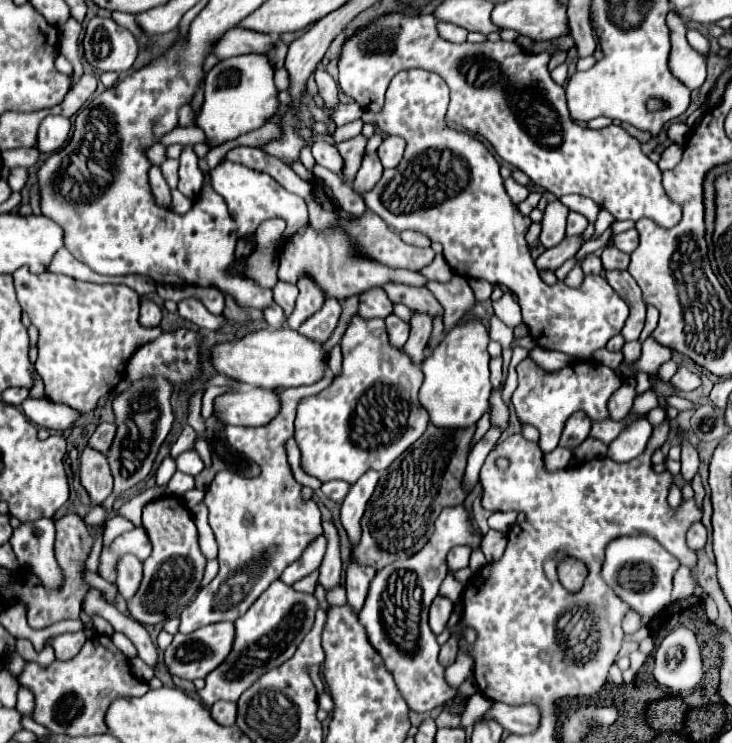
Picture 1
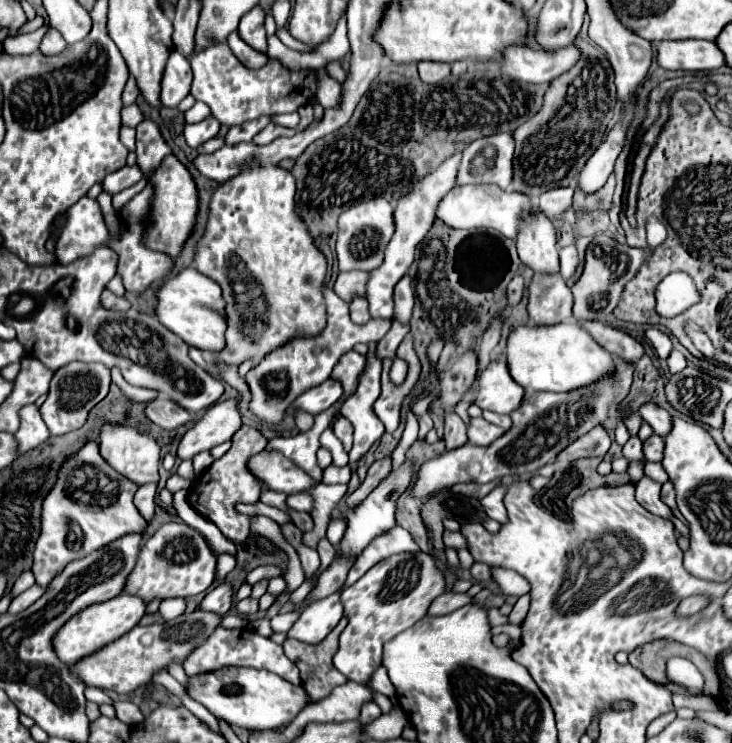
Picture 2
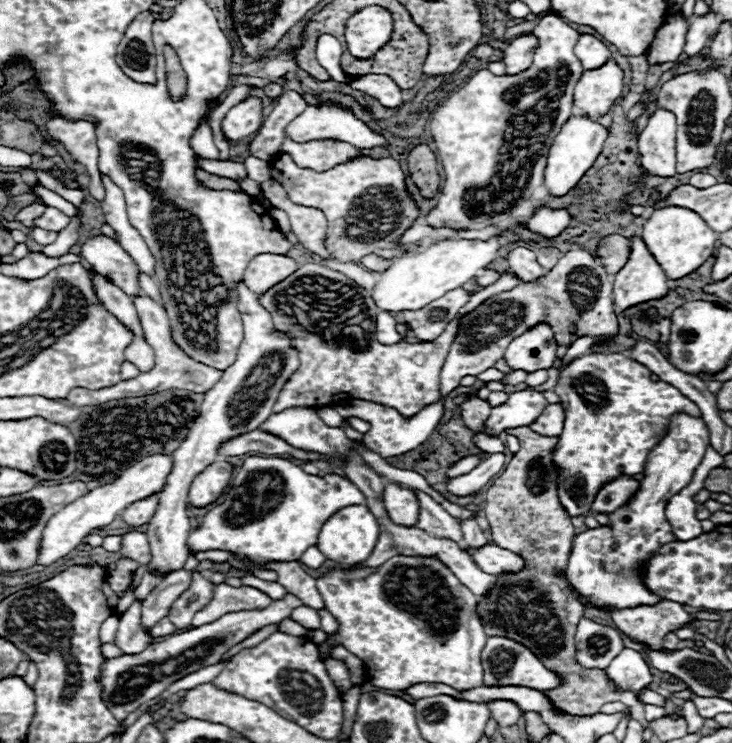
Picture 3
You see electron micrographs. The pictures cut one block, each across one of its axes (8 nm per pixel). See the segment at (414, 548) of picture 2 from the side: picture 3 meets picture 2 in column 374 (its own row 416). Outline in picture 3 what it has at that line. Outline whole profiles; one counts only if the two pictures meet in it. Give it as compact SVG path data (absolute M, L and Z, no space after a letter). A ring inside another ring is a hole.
M548 404L544 412L530 424L530 430L534 430L540 436L558 436L562 432L564 424L564 410L560 404Z

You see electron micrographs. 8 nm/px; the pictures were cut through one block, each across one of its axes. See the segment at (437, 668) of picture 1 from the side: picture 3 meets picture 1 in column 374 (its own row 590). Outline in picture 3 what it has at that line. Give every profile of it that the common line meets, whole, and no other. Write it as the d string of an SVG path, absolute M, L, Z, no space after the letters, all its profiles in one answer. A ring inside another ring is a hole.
M676 412L670 418L670 432L664 436L658 446L650 452L646 468L642 470L644 478L640 480L638 492L628 504L608 514L610 526L598 526L576 534L572 552L568 558L566 576L576 592L590 602L590 606L604 610L636 608L636 606L654 606L662 598L652 594L644 580L644 564L650 560L650 554L662 544L676 540L672 524L666 518L668 500L686 488L694 476L696 466L702 462L708 446L708 426L704 420Z

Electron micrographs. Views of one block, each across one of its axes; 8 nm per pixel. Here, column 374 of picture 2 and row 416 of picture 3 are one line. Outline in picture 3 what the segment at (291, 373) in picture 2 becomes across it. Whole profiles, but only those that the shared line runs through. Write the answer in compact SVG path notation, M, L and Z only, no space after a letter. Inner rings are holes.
M318 408L318 416L328 424L328 426L342 426L344 418L334 410L334 408Z

